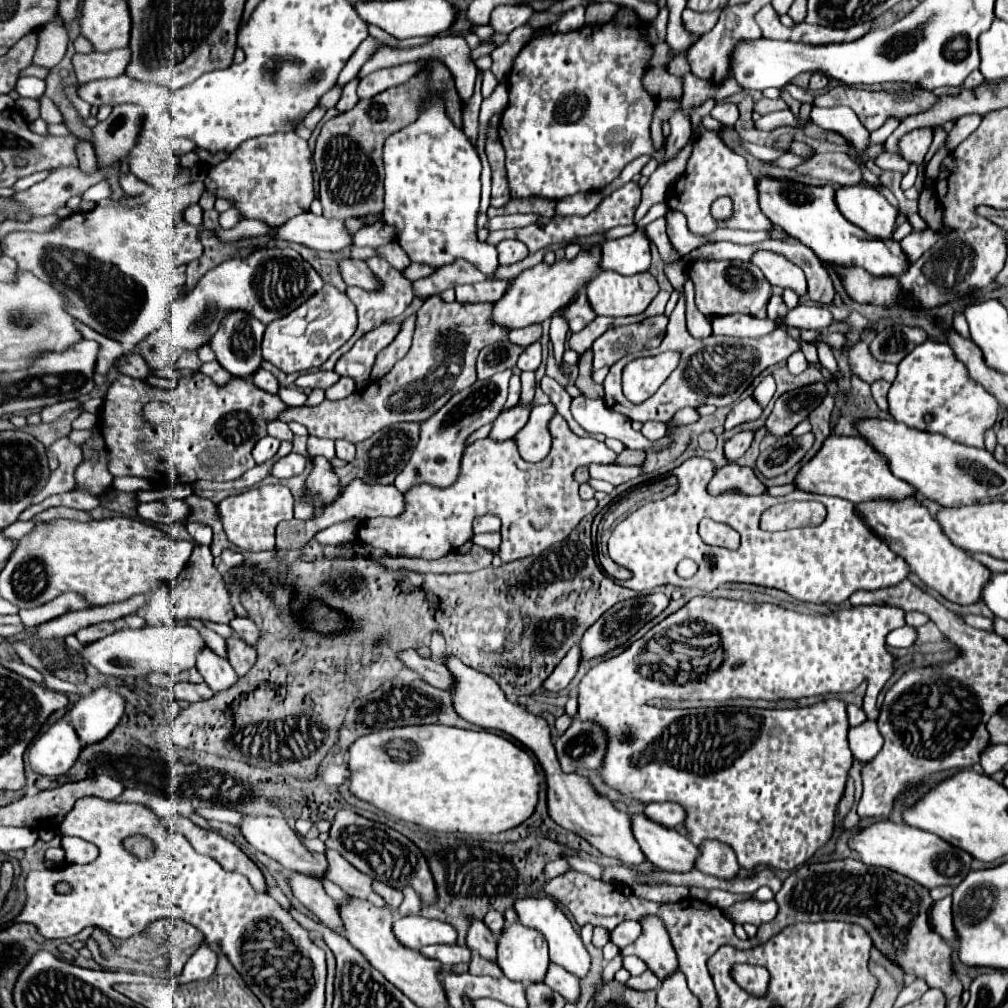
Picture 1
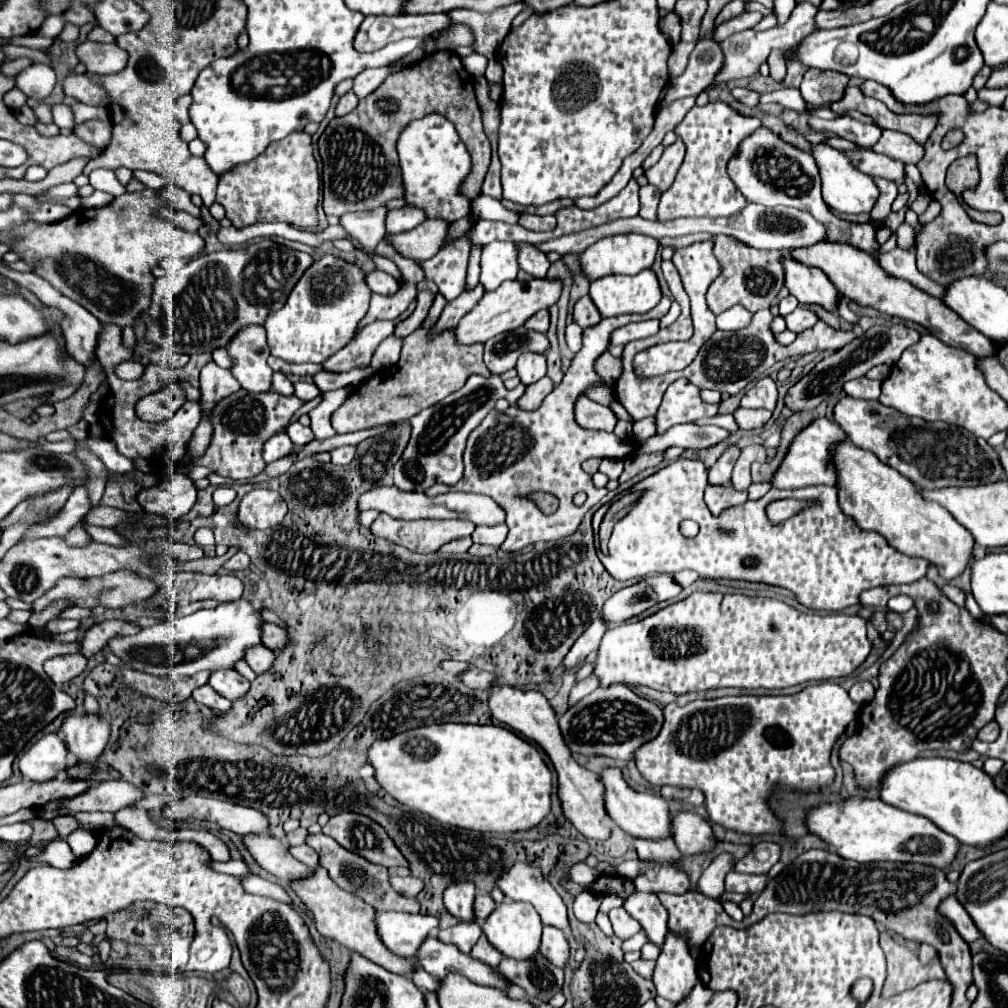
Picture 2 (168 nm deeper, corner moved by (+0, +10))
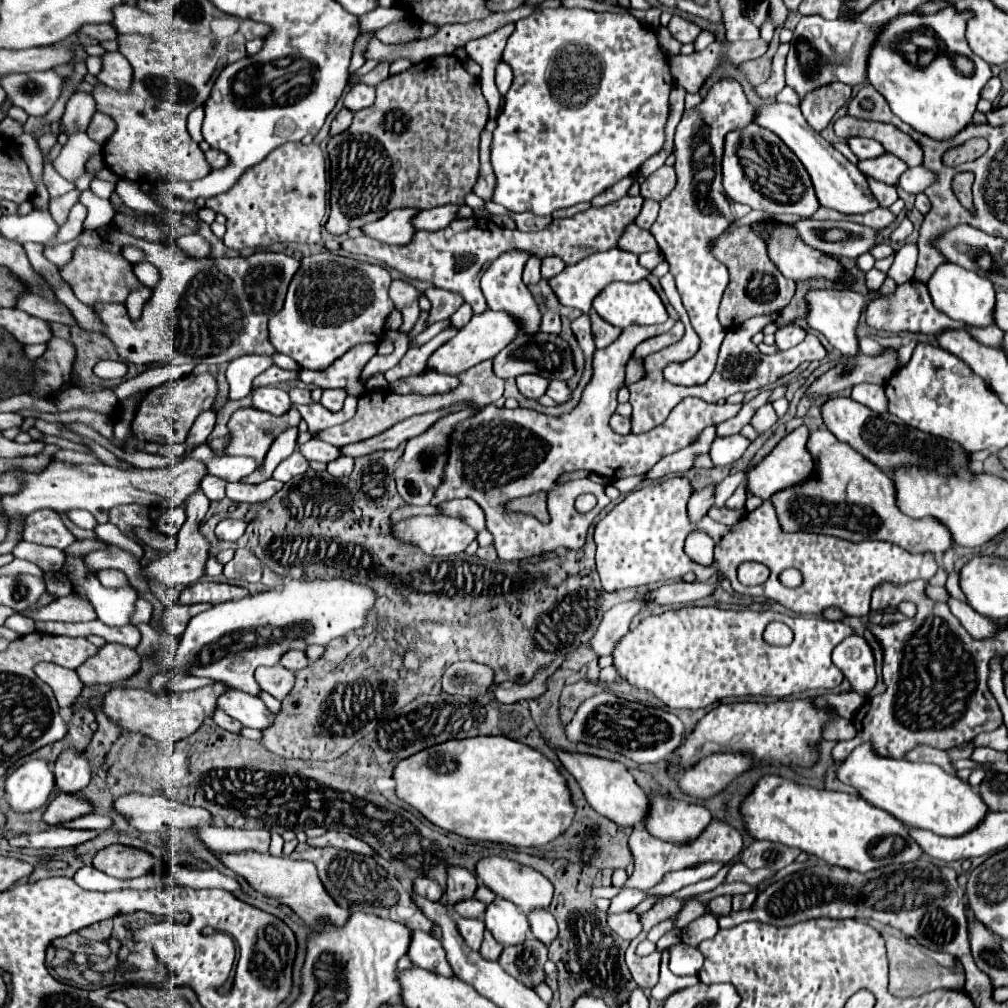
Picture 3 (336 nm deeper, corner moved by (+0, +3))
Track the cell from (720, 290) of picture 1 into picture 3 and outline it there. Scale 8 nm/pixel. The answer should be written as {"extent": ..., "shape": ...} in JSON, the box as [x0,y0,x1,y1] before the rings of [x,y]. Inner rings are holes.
{"extent":[712,225,796,329],"shape":[[[750,225],[738,227],[734,231],[722,233],[714,245],[712,245],[714,257],[726,265],[730,273],[730,283],[724,291],[722,303],[720,303],[720,323],[730,329],[754,315],[766,315],[766,313],[778,313],[782,307],[786,307],[794,295],[796,283],[792,279],[786,279],[778,267],[768,259],[766,247],[756,235],[752,235]]]}

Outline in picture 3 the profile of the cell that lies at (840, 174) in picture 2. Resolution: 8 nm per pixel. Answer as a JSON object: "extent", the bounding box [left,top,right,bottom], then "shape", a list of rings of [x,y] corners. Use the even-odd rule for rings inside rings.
{"extent":[754,101,878,215],"shape":[[[778,101],[762,105],[762,107],[756,109],[754,123],[758,123],[760,127],[776,133],[794,151],[794,155],[806,167],[806,171],[808,171],[808,175],[814,183],[816,197],[818,197],[822,207],[836,209],[836,211],[846,213],[846,215],[868,213],[868,211],[874,211],[878,207],[878,201],[872,195],[872,191],[868,187],[868,181],[860,173],[860,169],[854,163],[850,163],[840,151],[836,151],[820,133],[816,133],[816,131],[812,131],[812,127],[808,127],[808,123],[802,117],[798,105],[778,103]]]}

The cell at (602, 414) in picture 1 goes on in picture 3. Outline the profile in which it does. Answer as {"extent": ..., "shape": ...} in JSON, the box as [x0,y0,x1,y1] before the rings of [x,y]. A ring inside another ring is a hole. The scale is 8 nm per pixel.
{"extent":[710,435,750,465],"shape":[[[744,435],[720,437],[720,439],[714,439],[714,443],[710,447],[710,457],[712,457],[714,465],[730,465],[744,455],[748,445],[750,445],[750,441]]]}

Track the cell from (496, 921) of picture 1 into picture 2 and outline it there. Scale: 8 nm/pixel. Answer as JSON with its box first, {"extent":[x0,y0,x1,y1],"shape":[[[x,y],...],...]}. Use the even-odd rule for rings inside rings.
{"extent":[474,892,496,922],"shape":[[[478,892],[476,902],[474,902],[476,920],[478,920],[478,922],[484,922],[484,920],[490,916],[490,912],[492,912],[494,908],[496,908],[496,904],[494,904],[492,896],[490,896],[490,894],[480,894],[480,892]]]}

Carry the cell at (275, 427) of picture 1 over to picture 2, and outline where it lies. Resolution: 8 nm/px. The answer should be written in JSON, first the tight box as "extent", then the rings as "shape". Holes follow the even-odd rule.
{"extent":[286,422,314,448],"shape":[[[292,422],[292,424],[288,424],[288,426],[286,426],[286,434],[290,436],[290,440],[292,440],[298,448],[304,446],[304,444],[308,444],[310,440],[314,440],[312,430],[306,428],[306,426],[302,426],[300,422]]]}

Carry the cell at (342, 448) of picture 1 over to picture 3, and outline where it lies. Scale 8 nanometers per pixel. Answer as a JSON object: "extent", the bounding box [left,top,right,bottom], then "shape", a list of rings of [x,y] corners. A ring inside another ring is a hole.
{"extent":[328,457,354,477],"shape":[[[340,457],[332,463],[328,463],[328,473],[332,477],[348,477],[352,473],[352,467],[354,467],[354,459],[352,457]]]}

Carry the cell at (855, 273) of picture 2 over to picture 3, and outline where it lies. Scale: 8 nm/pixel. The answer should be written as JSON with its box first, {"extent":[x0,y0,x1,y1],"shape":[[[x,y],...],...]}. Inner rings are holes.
{"extent":[764,225,844,281],"shape":[[[772,225],[772,231],[768,227],[768,235],[764,235],[764,243],[768,247],[768,257],[770,261],[782,271],[784,277],[792,279],[792,281],[804,281],[810,277],[822,277],[822,279],[844,279],[844,271],[838,265],[836,259],[820,253],[818,249],[812,249],[810,245],[806,245],[800,239],[800,233],[796,231],[796,227],[788,227],[788,225]]]}

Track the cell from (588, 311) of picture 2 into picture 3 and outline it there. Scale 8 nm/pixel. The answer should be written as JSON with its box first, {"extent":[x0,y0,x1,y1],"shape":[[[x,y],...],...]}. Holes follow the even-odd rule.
{"extent":[592,311,622,349],"shape":[[[592,311],[592,333],[594,333],[596,349],[604,349],[604,347],[608,347],[610,343],[614,343],[620,337],[622,329],[612,327],[610,323],[604,323],[604,319],[600,319],[600,315],[596,315]]]}

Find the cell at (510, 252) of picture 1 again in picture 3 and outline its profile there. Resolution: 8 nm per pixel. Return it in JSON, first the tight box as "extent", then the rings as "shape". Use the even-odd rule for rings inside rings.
{"extent":[522,257,542,285],"shape":[[[532,257],[528,259],[528,263],[524,265],[524,273],[522,273],[522,279],[526,285],[534,285],[538,283],[542,277],[540,277],[540,259]]]}

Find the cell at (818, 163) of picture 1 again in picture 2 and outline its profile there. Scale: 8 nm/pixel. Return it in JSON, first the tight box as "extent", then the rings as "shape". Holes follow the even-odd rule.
{"extent":[842,148,904,180],"shape":[[[868,148],[858,150],[844,150],[842,154],[848,156],[852,166],[856,166],[860,172],[872,176],[872,178],[886,178],[886,180],[898,180],[904,176],[904,164],[898,160],[892,160],[884,154],[876,154]]]}

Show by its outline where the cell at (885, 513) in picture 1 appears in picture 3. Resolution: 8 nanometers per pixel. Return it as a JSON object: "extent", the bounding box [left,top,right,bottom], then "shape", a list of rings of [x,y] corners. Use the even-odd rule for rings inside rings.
{"extent":[770,427,952,557],"shape":[[[826,427],[810,431],[806,449],[812,455],[816,475],[770,497],[780,527],[786,533],[824,533],[854,543],[878,539],[900,545],[912,553],[930,551],[938,557],[952,545],[948,529],[942,523],[936,523],[936,519],[912,519],[904,515],[896,507],[896,489],[892,477],[872,465],[848,443],[838,441]]]}

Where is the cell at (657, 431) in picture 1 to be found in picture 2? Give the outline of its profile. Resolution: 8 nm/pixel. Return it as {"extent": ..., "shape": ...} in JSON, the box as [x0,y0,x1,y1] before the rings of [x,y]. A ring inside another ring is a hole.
{"extent":[634,416,656,440],"shape":[[[648,416],[648,418],[642,418],[642,420],[636,420],[634,422],[634,440],[646,440],[650,438],[652,434],[656,434],[656,422],[654,422],[654,416]]]}

